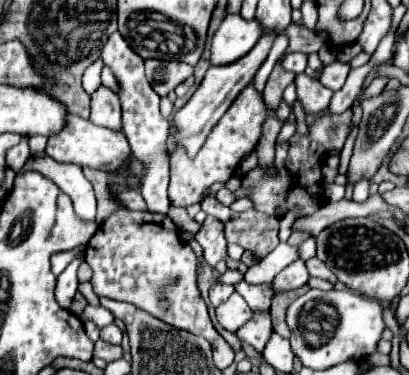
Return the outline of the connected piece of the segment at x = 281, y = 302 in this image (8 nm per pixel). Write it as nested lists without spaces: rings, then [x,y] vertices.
[[[287,291],[283,295],[275,295],[273,297],[273,305],[271,305],[271,321],[273,321],[273,327],[279,335],[283,337],[289,337],[289,327],[285,323],[285,313],[287,313],[287,307],[303,293],[299,291]]]

